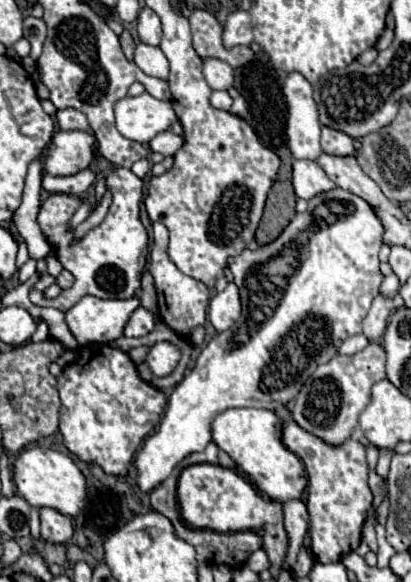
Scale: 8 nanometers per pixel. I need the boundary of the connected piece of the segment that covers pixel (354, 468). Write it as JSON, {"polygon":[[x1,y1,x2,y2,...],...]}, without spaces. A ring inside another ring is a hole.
{"polygon":[[294,419,284,425,282,441,306,465,312,553,320,563,340,561,346,553,358,547,362,523,372,505,364,445,356,439,346,439,342,445,330,445,324,439,304,431]]}

